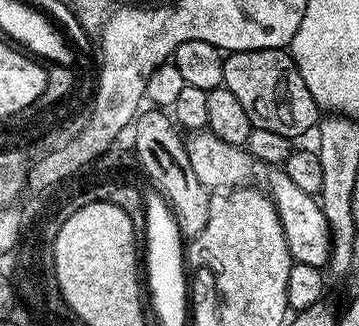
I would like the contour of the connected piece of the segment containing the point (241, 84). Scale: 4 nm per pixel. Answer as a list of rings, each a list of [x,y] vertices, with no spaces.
[[[278,48],[261,51],[234,52],[224,60],[224,85],[238,97],[238,102],[246,108],[246,117],[250,117],[253,127],[270,129],[274,133],[282,133],[282,137],[296,141],[299,135],[315,128],[318,123],[318,108],[314,97],[310,97],[310,89],[306,89],[306,81],[302,81],[302,73],[298,73],[296,62],[287,50]]]

